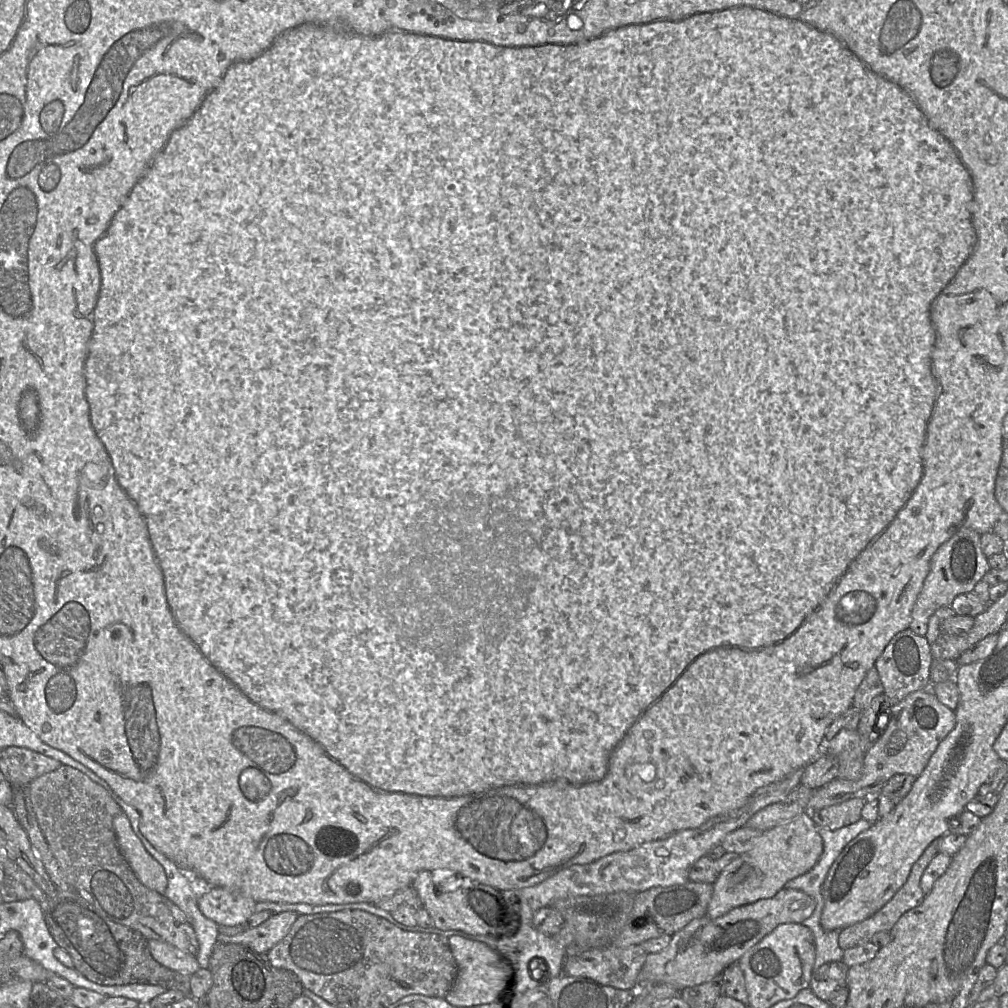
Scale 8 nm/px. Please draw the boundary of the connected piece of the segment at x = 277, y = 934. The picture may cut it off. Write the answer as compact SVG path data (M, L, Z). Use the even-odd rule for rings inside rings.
M292 911L273 914L261 925L234 936L219 934L218 943L244 945L267 954L290 931L299 915Z

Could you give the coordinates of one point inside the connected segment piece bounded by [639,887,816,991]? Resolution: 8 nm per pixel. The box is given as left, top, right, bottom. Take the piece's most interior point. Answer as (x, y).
(701, 950)

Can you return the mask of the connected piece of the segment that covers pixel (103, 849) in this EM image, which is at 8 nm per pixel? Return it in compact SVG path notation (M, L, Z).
M61 765L58 769L34 779L29 785L29 797L43 836L58 862L65 881L72 889L109 920L139 931L148 940L164 941L187 954L197 956L199 943L193 927L189 923L179 923L175 920L167 906L168 899L145 887L121 854L113 819L122 810L112 798L111 790L107 791L82 772Z

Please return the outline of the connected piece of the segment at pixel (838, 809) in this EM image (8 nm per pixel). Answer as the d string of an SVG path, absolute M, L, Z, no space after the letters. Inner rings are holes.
M852 798L837 805L809 812L816 825L837 830L856 823L861 819L861 811L867 799Z

